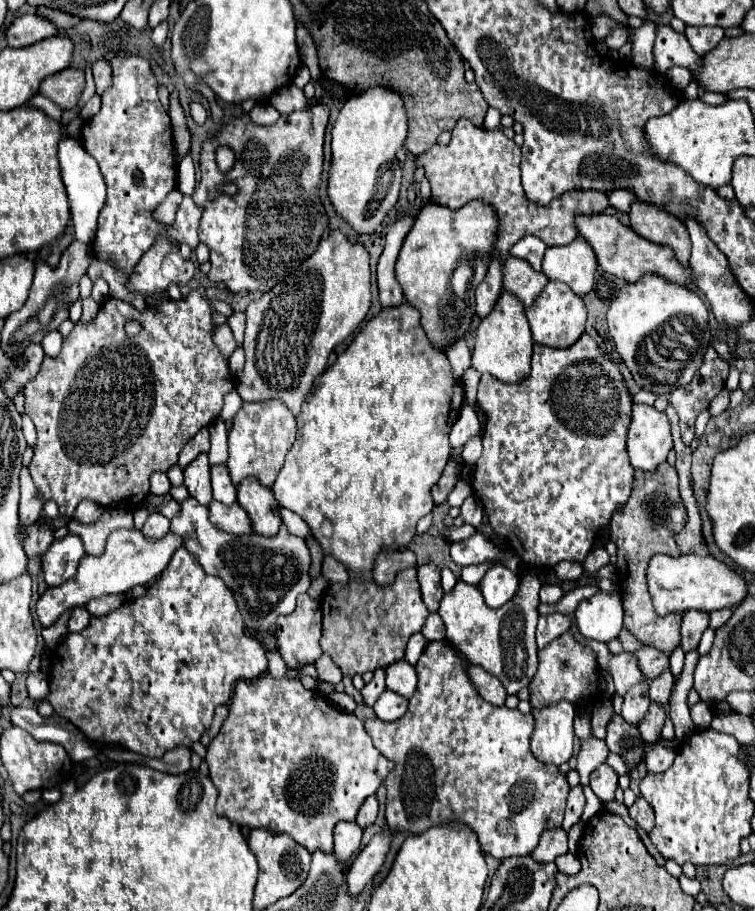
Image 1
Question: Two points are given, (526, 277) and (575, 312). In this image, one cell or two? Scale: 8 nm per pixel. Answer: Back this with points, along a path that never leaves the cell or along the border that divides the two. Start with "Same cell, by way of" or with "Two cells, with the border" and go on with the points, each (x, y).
Two cells, with the border (525, 307), (530, 307), (534, 303), (534, 300), (541, 294), (541, 291), (546, 287), (546, 284), (548, 284), (549, 281)

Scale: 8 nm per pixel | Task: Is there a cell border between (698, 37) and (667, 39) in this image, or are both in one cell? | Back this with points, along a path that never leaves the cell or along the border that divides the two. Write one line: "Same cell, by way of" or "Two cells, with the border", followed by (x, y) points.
Two cells, with the border (684, 33), (684, 36), (686, 36), (688, 42), (690, 43), (691, 49), (694, 50), (696, 54), (699, 55)

